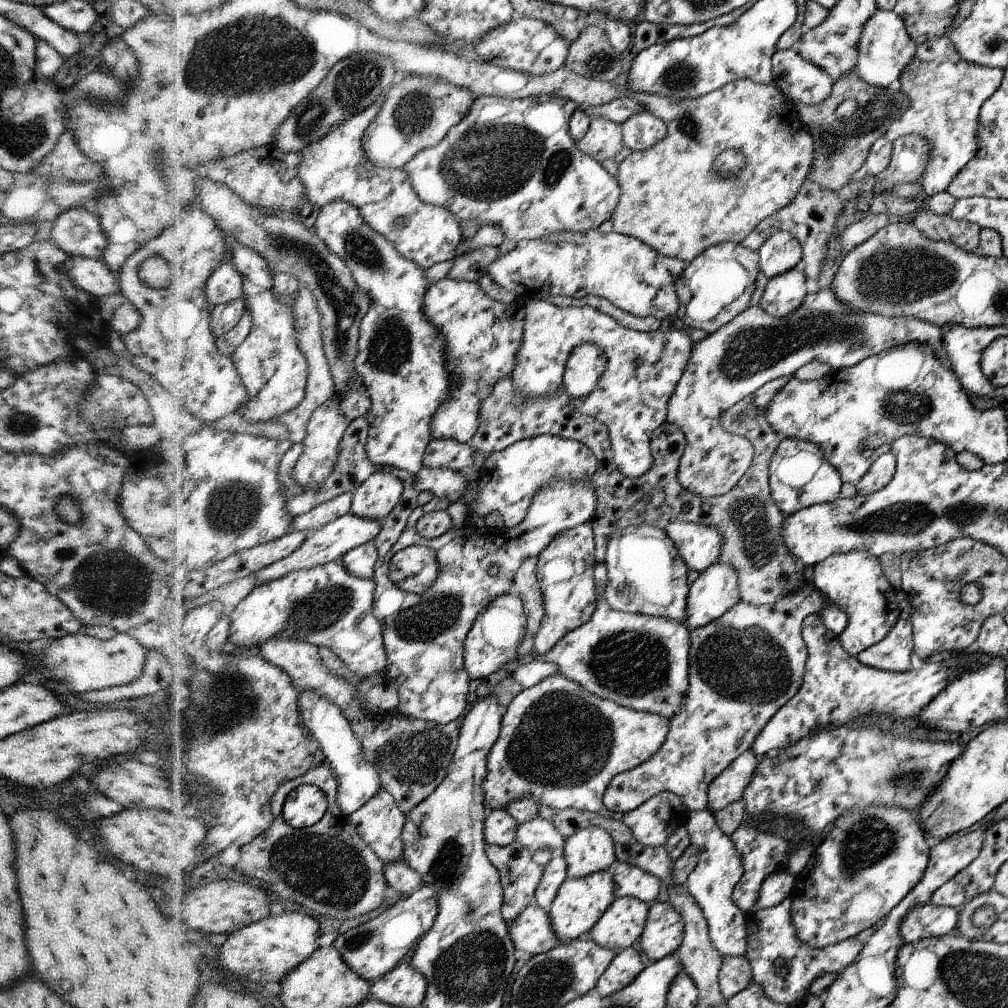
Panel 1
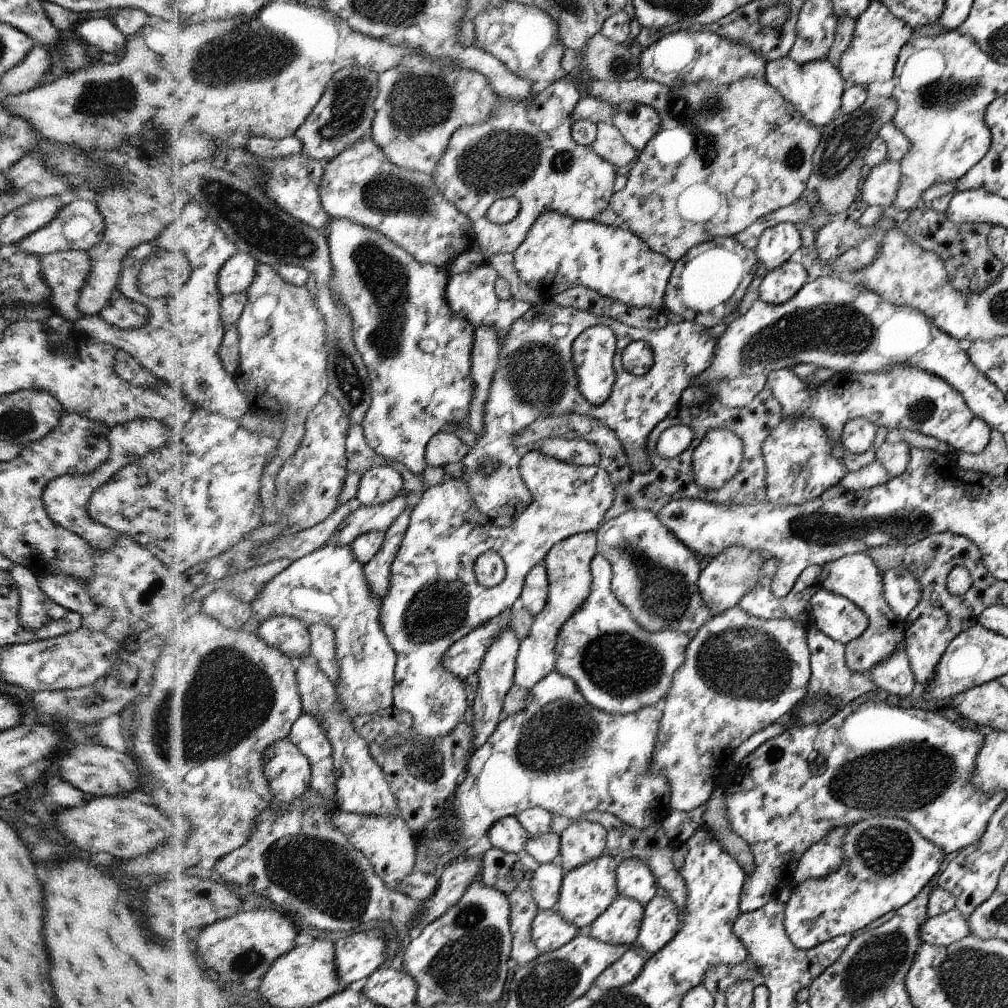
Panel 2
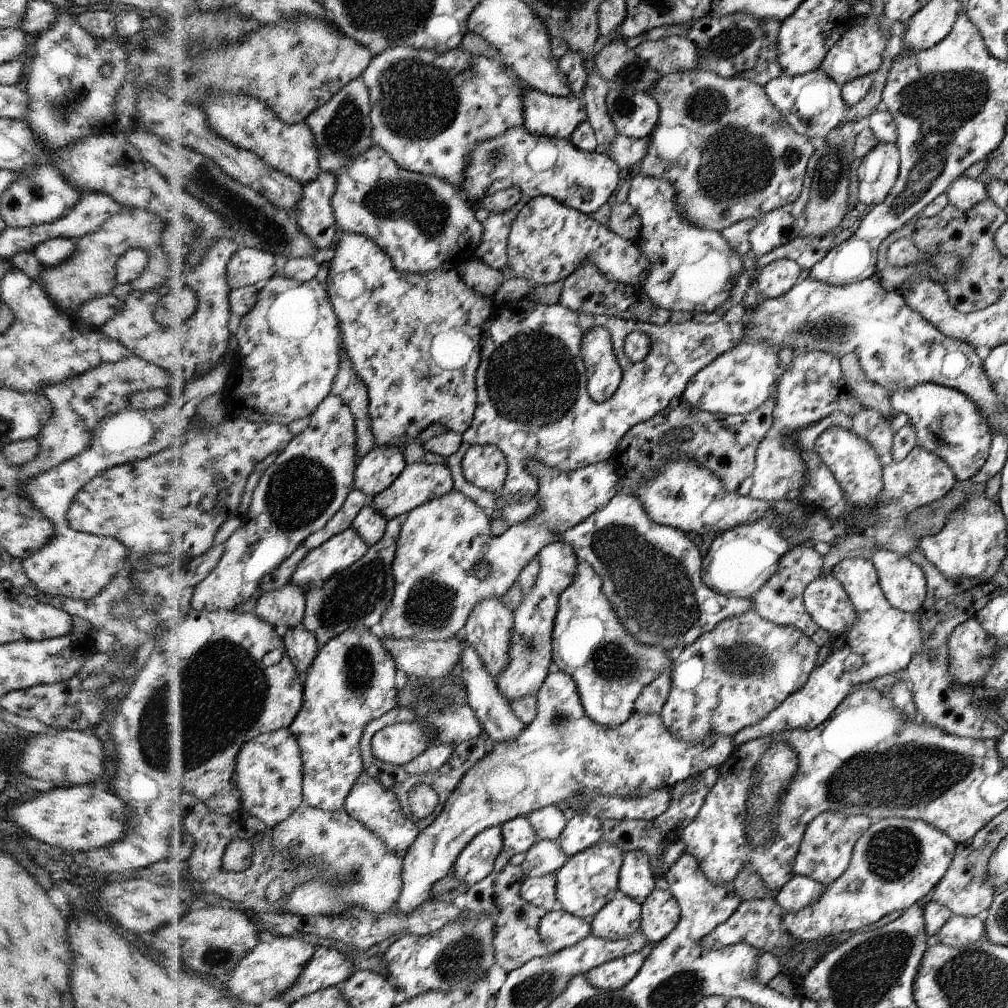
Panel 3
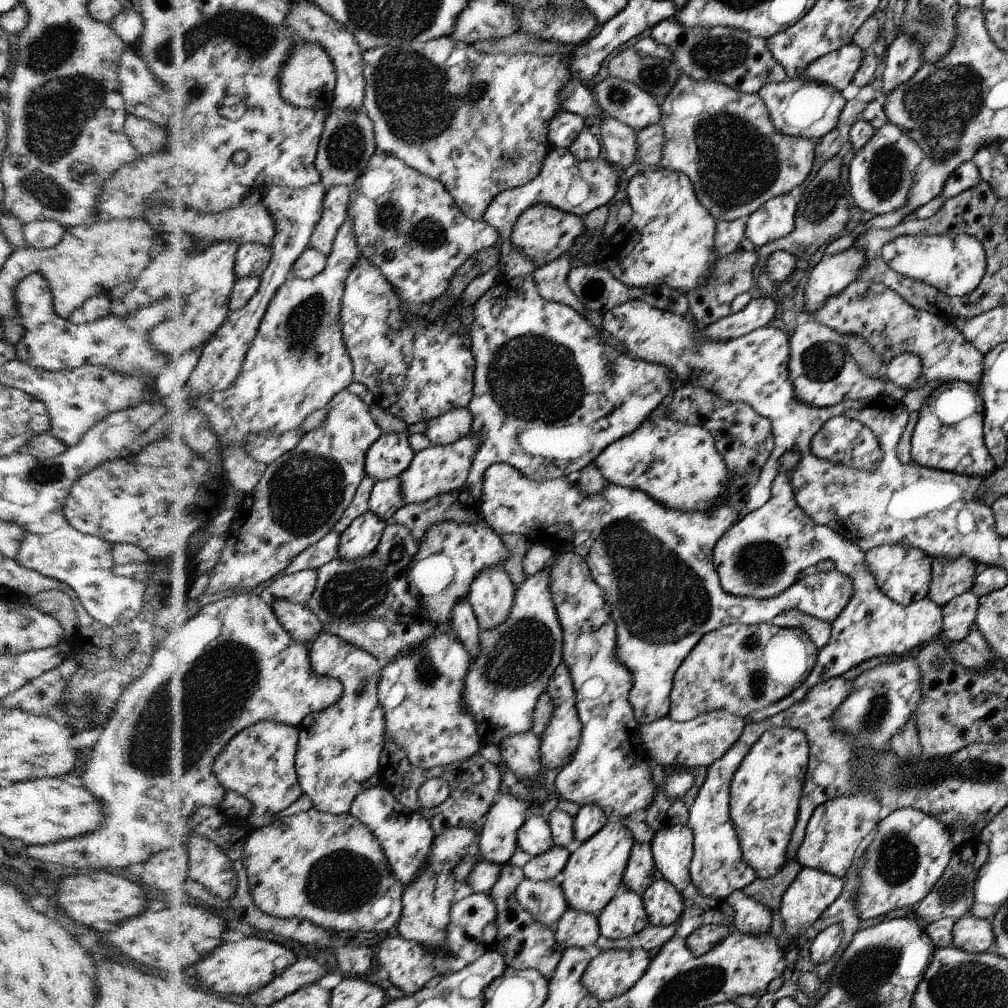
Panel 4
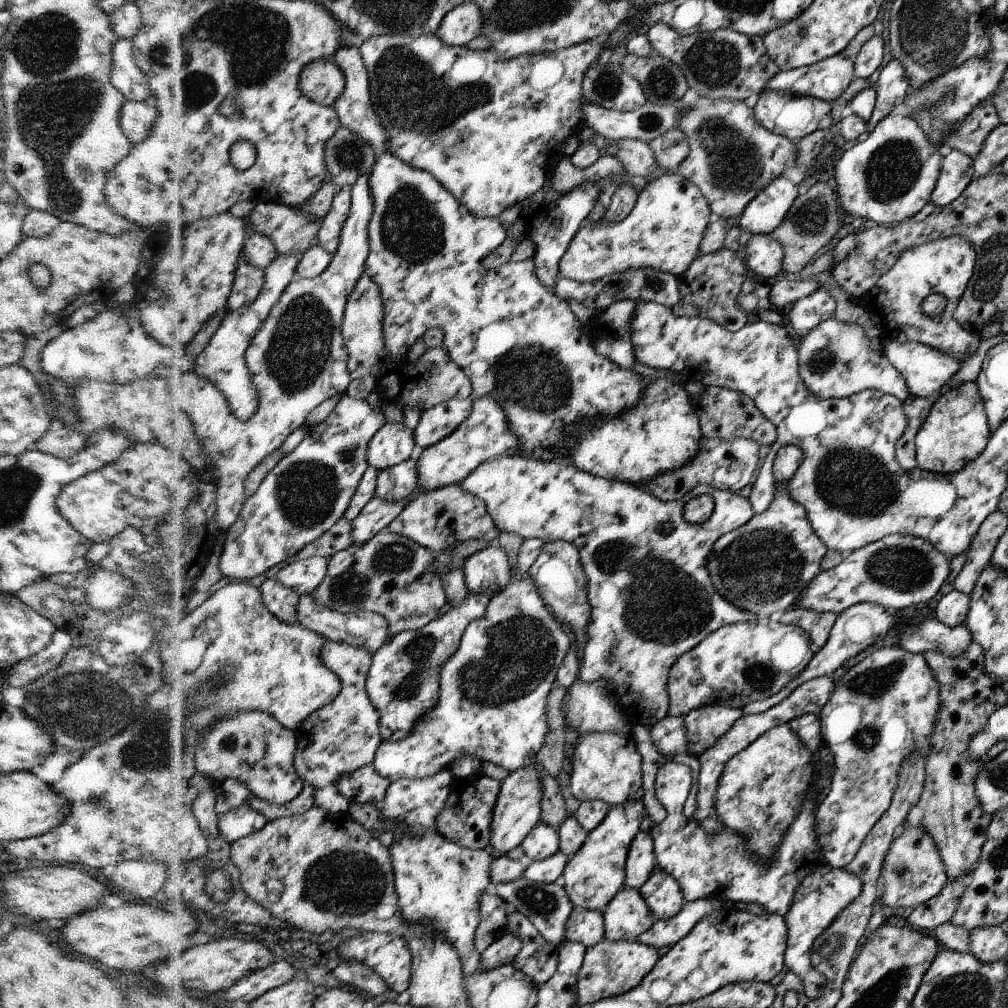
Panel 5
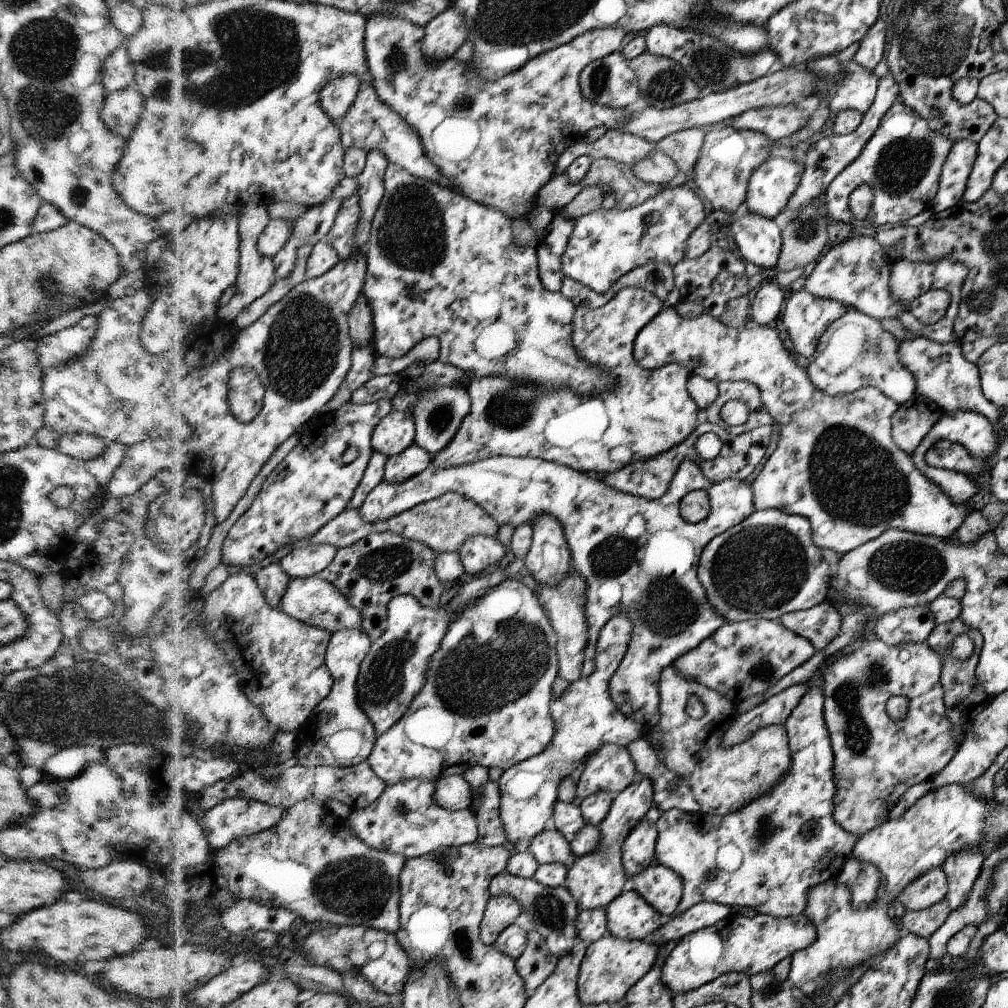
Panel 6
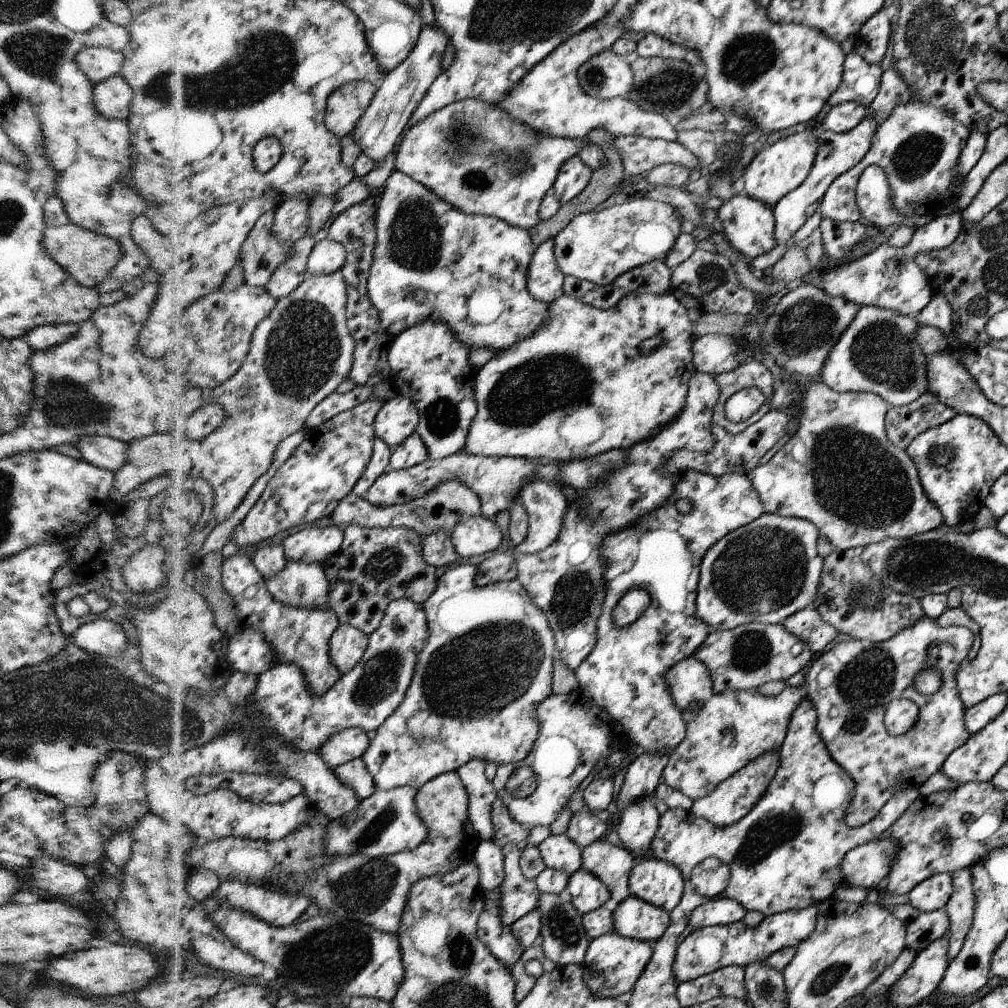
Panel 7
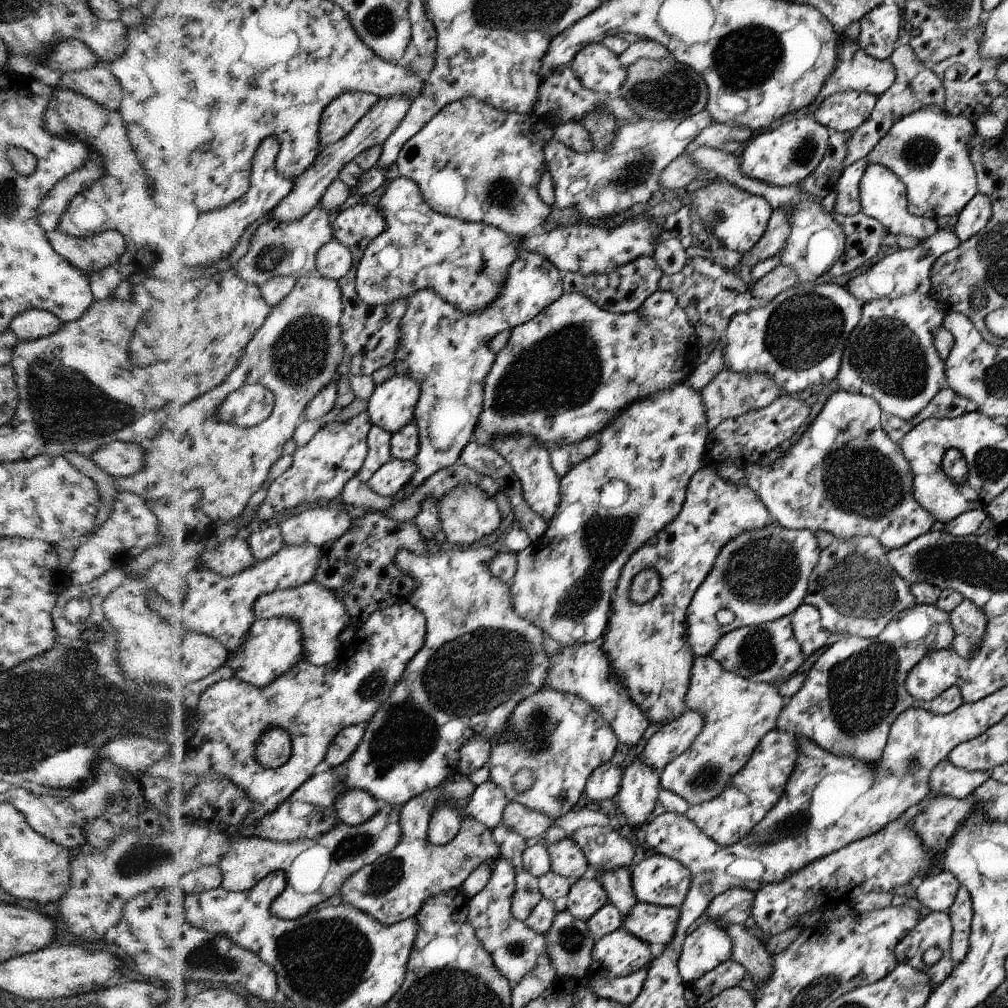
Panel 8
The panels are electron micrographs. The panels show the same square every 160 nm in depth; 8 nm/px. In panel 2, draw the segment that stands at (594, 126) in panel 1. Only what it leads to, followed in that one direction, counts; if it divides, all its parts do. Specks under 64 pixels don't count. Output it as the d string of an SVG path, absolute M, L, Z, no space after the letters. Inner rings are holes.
M611 121L597 124L597 135L595 141L590 144L590 148L616 168L626 166L634 160L634 156L638 155L637 150L626 142L619 127Z

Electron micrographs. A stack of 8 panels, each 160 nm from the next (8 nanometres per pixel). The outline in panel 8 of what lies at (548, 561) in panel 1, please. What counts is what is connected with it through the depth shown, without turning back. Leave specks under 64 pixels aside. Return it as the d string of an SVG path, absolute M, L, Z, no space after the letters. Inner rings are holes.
M456 546L448 550L440 549L434 554L429 556L428 554L417 555L409 550L403 550L399 554L398 562L400 568L410 573L419 582L417 591L411 598L411 602L414 603L423 613L427 619L427 636L426 642L420 652L416 655L416 658L412 660L411 665L405 672L404 678L399 682L394 694L387 700L379 713L369 722L367 725L367 736L364 739L363 745L358 749L358 752L342 766L335 769L326 767L318 771L304 786L301 786L286 802L284 805L280 805L278 809L267 814L262 821L255 825L248 825L244 822L240 827L235 828L235 831L240 834L244 834L248 837L260 837L274 842L294 842L300 839L317 839L322 838L323 834L330 833L332 829L335 829L336 825L342 822L339 817L339 811L337 810L338 800L343 796L343 792L346 789L364 789L374 794L381 803L390 804L394 806L402 805L406 806L412 799L419 797L420 794L430 789L435 789L442 785L442 776L446 768L442 768L442 756L444 756L444 762L448 764L448 758L453 754L460 754L463 746L475 735L487 735L487 738L494 743L497 737L503 734L503 731L507 728L508 719L511 714L514 713L516 705L525 698L531 697L535 692L546 687L547 676L550 674L550 658L547 655L547 649L544 646L545 633L541 626L537 626L535 623L531 623L528 619L523 619L513 606L511 597L511 582L504 582L495 576L488 570L490 564L490 557L495 555L499 549L489 546L482 547L469 546L466 550L462 547Z

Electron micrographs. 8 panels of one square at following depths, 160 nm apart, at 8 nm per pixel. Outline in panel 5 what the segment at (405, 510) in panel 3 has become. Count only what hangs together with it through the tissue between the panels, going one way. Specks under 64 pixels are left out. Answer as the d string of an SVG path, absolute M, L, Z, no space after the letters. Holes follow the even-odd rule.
M492 396L471 397L471 399L471 417L451 437L444 438L444 441L438 442L422 453L417 453L420 462L419 488L426 490L426 493L459 484L464 481L464 478L469 477L478 466L491 459L522 453L523 442L520 436L512 430L503 404L497 402Z

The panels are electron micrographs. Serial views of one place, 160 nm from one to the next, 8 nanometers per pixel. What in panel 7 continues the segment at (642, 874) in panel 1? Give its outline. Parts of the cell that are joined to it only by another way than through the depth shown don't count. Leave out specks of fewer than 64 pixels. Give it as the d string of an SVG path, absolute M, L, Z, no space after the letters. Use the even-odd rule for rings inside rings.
M645 797L620 811L618 836L624 848L634 858L644 856L659 832L659 818L662 816L654 807L654 797Z

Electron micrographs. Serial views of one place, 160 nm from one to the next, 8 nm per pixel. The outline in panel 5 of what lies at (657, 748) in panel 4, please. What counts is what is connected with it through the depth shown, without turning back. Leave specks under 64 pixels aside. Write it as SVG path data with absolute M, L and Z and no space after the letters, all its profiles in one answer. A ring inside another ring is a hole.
M707 705L685 715L685 725L691 738L691 756L699 756L704 750L712 749L724 734L743 717L743 709Z

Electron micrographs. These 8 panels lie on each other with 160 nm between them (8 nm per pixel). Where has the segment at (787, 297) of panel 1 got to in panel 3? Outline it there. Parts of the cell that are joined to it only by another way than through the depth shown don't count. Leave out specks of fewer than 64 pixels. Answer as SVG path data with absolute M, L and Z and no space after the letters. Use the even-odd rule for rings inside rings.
M775 258L762 268L757 278L758 291L768 299L782 296L798 282L802 269L799 263L792 259Z

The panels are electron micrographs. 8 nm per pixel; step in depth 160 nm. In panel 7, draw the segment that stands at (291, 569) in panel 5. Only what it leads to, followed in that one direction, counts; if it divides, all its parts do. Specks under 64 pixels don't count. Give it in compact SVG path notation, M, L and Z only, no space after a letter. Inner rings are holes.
M310 526L304 530L290 535L283 542L287 550L287 557L289 561L302 561L307 563L323 564L332 555L338 554L343 549L345 543L345 532L338 526Z

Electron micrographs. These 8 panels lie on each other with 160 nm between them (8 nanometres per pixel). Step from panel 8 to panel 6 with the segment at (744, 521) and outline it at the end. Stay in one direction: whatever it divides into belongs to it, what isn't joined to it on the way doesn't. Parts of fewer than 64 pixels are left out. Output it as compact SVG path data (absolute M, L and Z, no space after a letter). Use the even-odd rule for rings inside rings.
M500 455L497 457L482 459L470 463L469 465L462 464L457 467L439 468L438 470L433 465L428 465L428 468L424 470L424 472L421 472L418 476L411 478L408 482L403 482L402 484L391 483L385 480L366 499L364 506L361 508L362 516L373 525L376 523L383 523L384 521L389 521L395 516L400 516L401 514L404 514L404 512L416 508L420 503L431 501L436 497L441 497L443 494L452 491L455 493L460 493L466 498L478 503L498 525L510 525L516 528L518 525L523 525L526 523L532 527L533 522L540 515L550 515L559 520L560 524L562 524L563 529L565 530L567 543L571 549L573 570L576 572L576 574L582 576L582 578L586 580L588 586L588 590L586 592L586 615L590 630L589 642L586 650L586 660L583 662L582 676L590 677L591 674L595 672L595 658L596 654L598 653L598 640L600 632L602 632L603 628L608 624L608 622L610 622L612 617L619 615L620 613L626 613L628 618L632 621L633 629L624 658L621 660L621 663L616 669L614 676L611 678L610 693L611 697L616 703L616 706L619 707L620 712L632 717L633 721L639 722L643 726L644 734L641 736L648 739L650 744L654 745L654 750L656 750L656 752L660 752L659 755L661 756L662 750L659 742L658 740L654 740L654 738L652 738L652 734L654 734L654 730L656 730L656 728L652 727L658 726L660 718L662 718L662 714L660 712L660 706L662 705L662 693L659 690L659 680L662 676L662 670L664 668L668 668L670 665L674 665L674 662L682 657L683 654L690 653L691 650L698 648L698 646L700 646L702 642L706 641L708 637L711 637L716 630L718 630L722 625L728 623L728 620L725 619L723 615L718 614L716 609L711 605L711 600L707 598L707 590L704 588L704 586L702 586L700 580L698 580L697 570L698 565L700 564L701 552L708 542L710 542L715 536L718 536L720 533L725 533L734 525L740 524L740 522L742 522L745 518L750 517L751 514L756 511L754 503L754 490L752 490L752 486L746 484L740 479L734 478L727 478L725 481L713 483L712 481L708 480L706 475L703 474L703 472L699 469L699 466L696 466L696 463L690 460L684 461L679 466L677 473L671 480L668 492L666 492L664 496L661 496L657 499L649 499L631 495L630 493L625 493L624 491L618 490L614 486L607 485L604 480L596 474L591 475L583 473L561 463L555 463L536 457L509 457L506 455ZM697 489L703 489L708 493L709 503L711 506L710 514L708 515L708 518L705 518L703 521L690 523L684 519L683 513L681 512L681 506L685 496L688 495L689 492L696 491Z

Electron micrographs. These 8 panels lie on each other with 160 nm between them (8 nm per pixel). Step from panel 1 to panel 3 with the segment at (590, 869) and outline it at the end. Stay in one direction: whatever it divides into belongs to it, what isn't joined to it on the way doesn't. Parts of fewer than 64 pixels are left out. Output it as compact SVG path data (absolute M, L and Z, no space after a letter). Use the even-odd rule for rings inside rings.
M584 812L575 813L573 818L567 821L558 842L564 854L570 858L602 839L604 839L602 820Z

